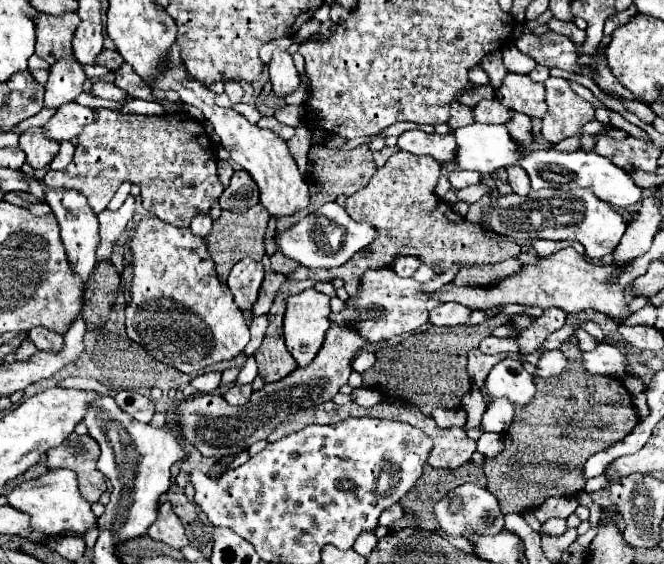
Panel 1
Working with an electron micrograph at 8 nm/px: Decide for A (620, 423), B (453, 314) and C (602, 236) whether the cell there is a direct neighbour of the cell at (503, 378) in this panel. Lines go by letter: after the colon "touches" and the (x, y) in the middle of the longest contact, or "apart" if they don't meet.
A: touches (533, 397)
B: apart
C: apart

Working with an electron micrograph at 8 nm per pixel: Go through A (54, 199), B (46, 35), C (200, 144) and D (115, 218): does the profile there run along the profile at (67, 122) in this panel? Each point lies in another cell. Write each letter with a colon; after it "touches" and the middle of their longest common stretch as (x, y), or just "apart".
A: apart
B: apart
C: touches (88, 123)
D: apart

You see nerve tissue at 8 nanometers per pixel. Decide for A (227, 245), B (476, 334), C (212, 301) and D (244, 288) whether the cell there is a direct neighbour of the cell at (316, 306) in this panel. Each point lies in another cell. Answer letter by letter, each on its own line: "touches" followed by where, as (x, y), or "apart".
A: apart
B: apart
C: apart
D: apart

